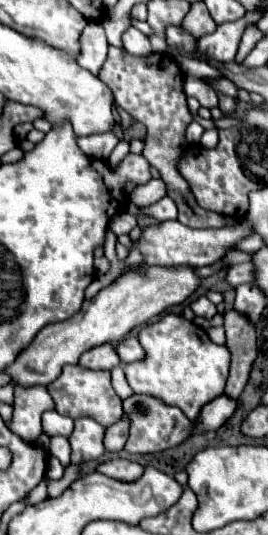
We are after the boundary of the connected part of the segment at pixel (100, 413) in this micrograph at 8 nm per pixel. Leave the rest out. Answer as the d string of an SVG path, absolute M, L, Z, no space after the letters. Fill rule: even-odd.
M79 364L75 366L65 366L61 376L51 382L47 386L51 398L55 400L55 410L61 416L69 416L69 418L81 418L81 416L89 416L93 420L97 420L103 428L113 426L117 420L121 420L123 416L123 408L121 408L121 398L115 394L113 386L111 386L111 376L107 370L87 370L81 368Z

